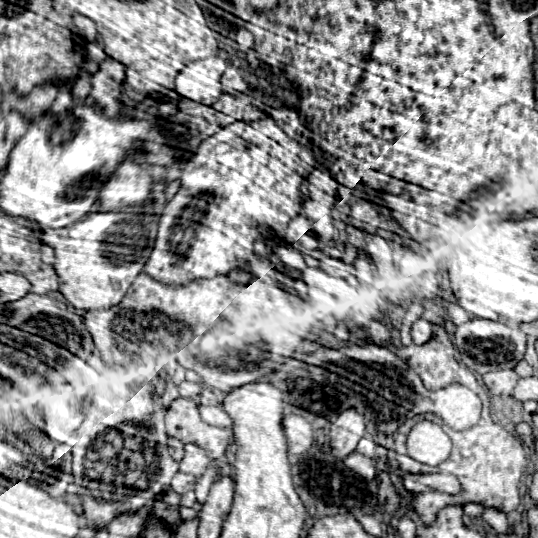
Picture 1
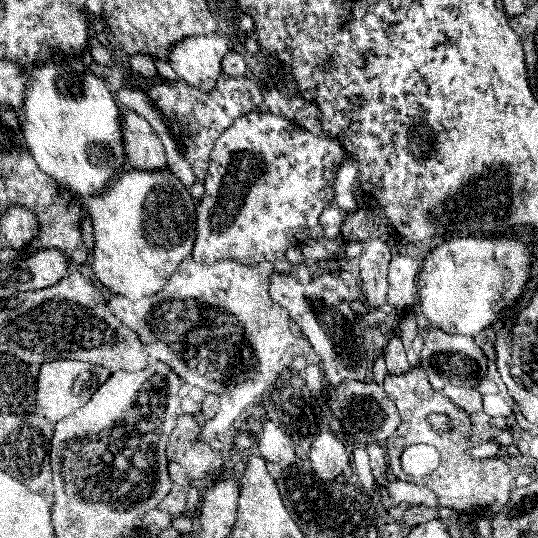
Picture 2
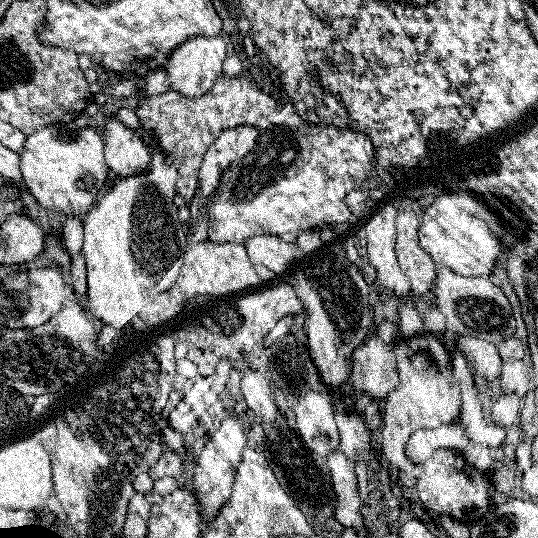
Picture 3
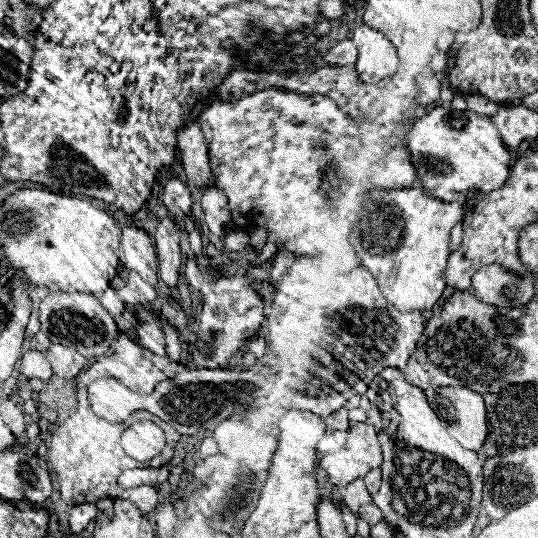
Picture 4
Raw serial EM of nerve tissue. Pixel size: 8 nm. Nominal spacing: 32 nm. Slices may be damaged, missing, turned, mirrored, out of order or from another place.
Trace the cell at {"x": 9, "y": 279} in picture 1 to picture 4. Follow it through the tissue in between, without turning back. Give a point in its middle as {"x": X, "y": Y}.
{"x": 491, "y": 284}

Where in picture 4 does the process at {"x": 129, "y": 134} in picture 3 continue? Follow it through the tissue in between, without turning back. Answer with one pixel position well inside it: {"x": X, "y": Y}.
{"x": 394, "y": 172}

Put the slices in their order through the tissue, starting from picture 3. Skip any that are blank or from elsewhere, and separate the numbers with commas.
3, 2, 4, 1

